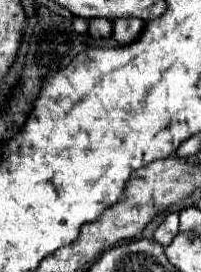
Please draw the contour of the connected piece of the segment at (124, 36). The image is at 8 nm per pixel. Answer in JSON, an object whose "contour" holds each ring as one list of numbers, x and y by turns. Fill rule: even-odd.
{"contour":[[125,16,125,18,115,18,113,20,113,38,119,42,119,44,129,44,131,40,137,38,137,34,141,32,143,28,143,20,139,18,131,18,131,16]]}

